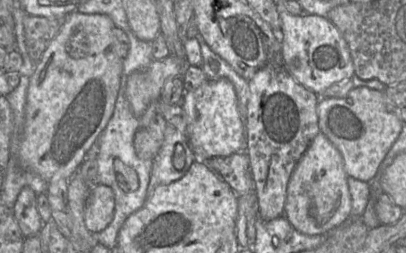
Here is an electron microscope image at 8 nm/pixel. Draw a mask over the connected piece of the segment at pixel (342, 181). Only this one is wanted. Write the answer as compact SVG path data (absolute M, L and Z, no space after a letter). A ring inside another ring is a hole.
M319 132L297 163L287 186L284 216L291 226L305 235L332 231L351 217L352 200L344 159L333 143Z

